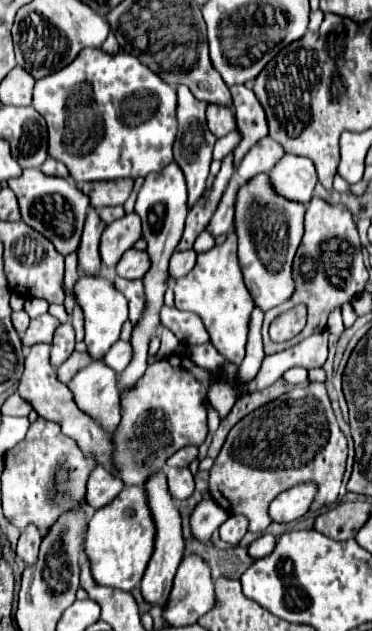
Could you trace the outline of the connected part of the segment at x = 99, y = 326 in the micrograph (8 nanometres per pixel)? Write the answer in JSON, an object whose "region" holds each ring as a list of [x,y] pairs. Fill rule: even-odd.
{"region":[[[79,277],[75,285],[77,301],[83,307],[85,313],[85,343],[87,343],[87,353],[91,355],[93,361],[101,361],[111,349],[115,341],[121,337],[123,323],[127,321],[127,299],[113,287],[111,281],[105,277]]]}

